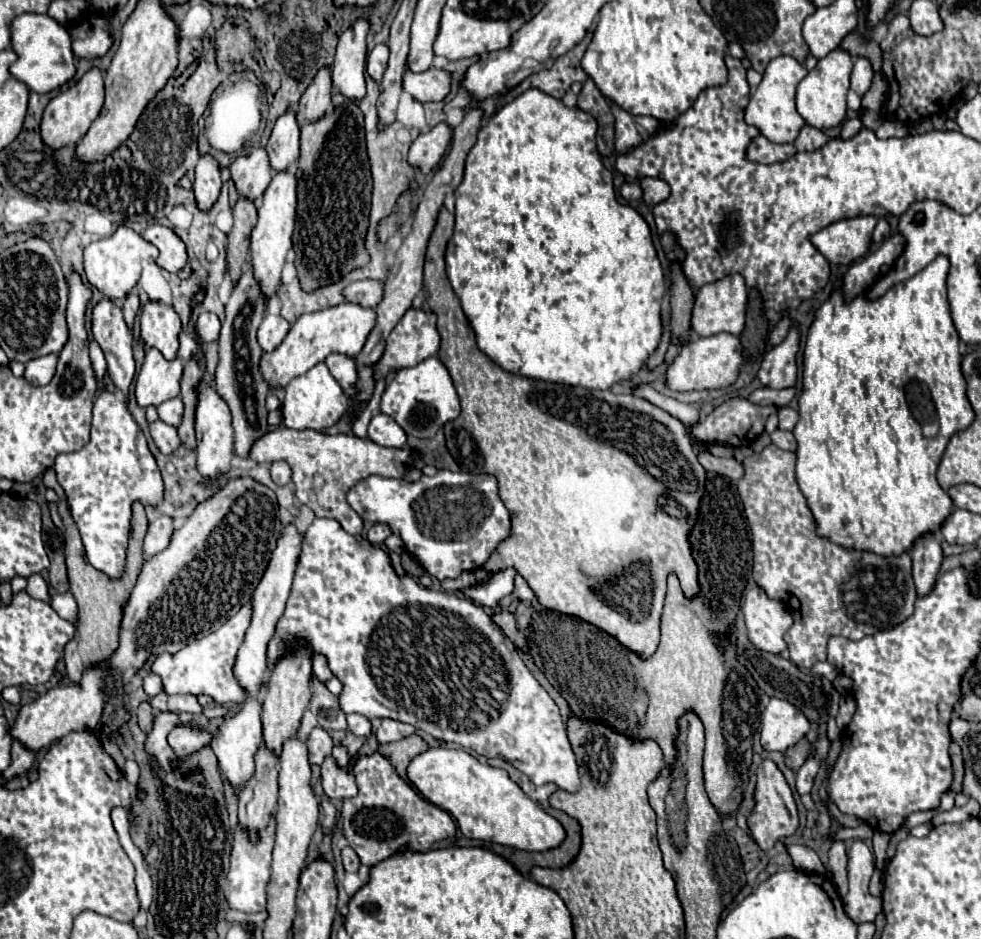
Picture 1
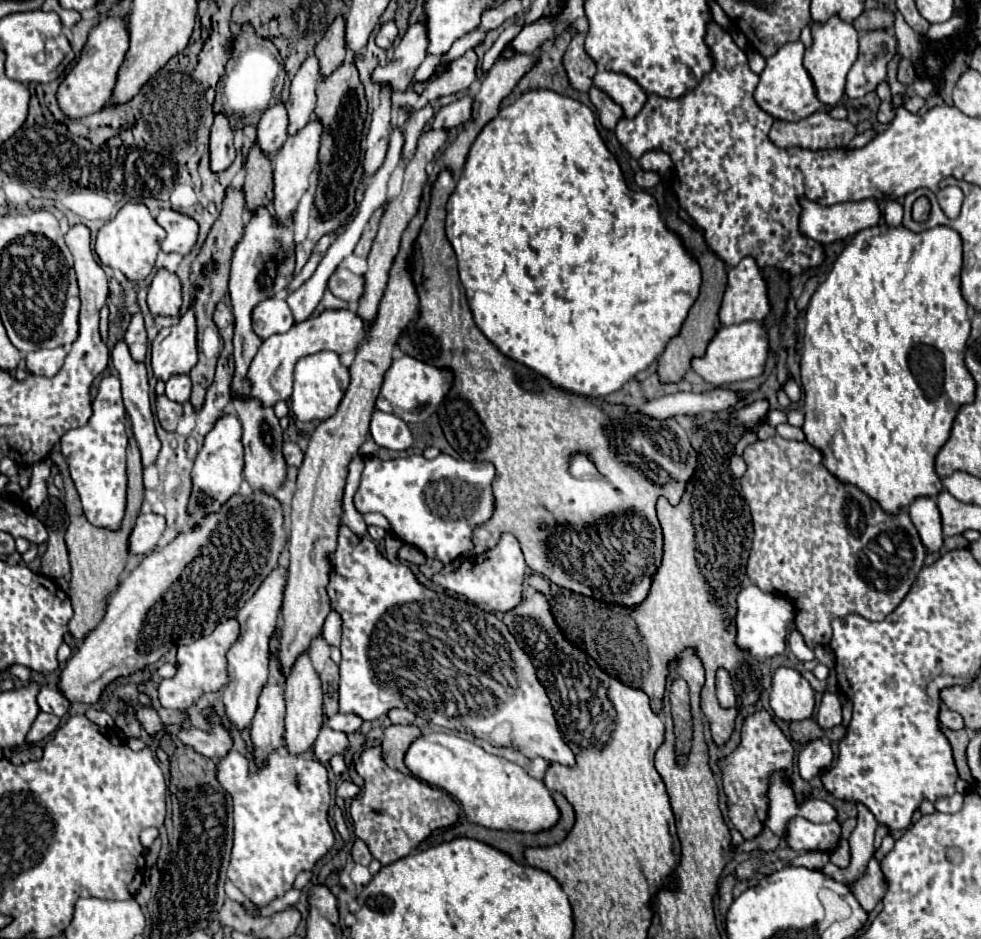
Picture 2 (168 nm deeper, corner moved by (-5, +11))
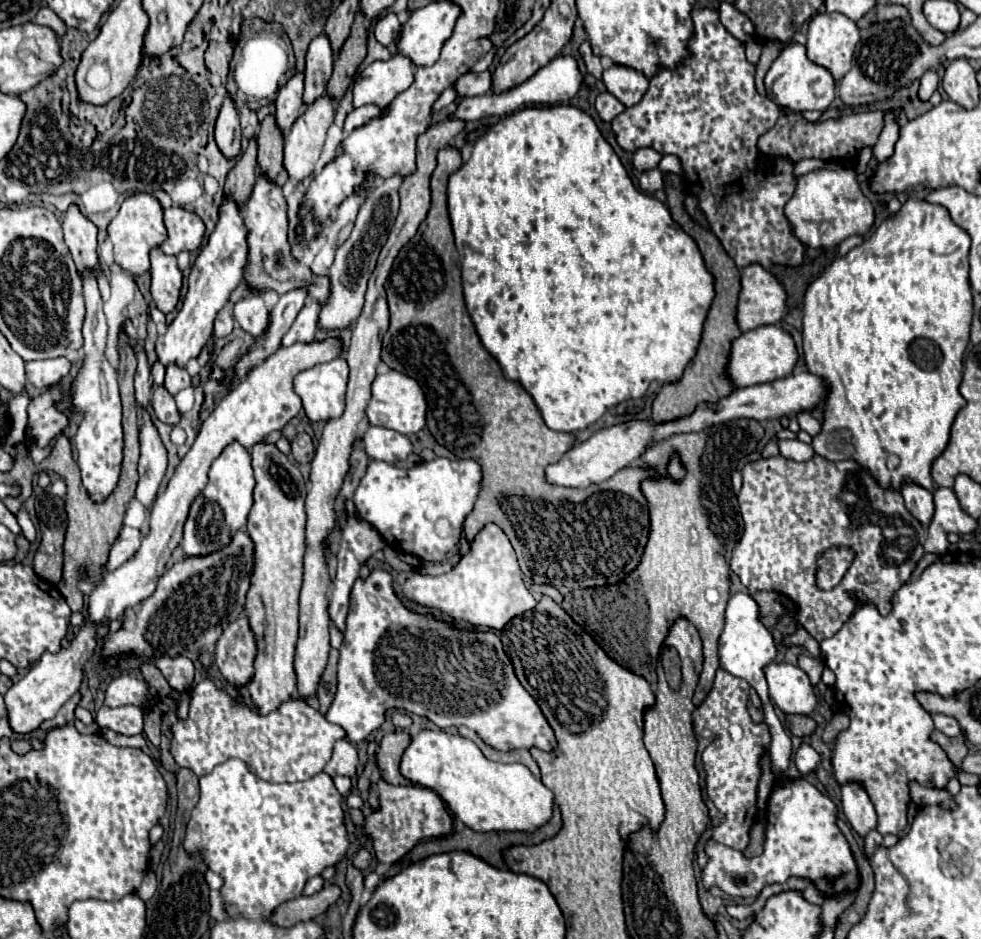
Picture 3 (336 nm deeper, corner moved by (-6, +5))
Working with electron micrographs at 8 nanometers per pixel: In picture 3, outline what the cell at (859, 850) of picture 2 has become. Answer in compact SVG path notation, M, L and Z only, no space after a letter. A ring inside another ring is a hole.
M859 782L841 784L841 804L843 804L843 814L847 816L849 824L861 836L865 836L869 830L875 828L875 824L877 824L875 808L873 808L865 788Z

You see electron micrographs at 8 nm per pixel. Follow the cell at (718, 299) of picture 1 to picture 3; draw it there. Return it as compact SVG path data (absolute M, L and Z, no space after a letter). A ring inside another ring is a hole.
M759 264L741 270L741 294L737 306L737 322L743 332L781 322L785 314L785 288Z

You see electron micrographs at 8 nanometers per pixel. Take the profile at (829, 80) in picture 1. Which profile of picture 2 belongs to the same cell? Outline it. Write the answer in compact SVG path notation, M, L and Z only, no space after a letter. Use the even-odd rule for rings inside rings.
M832 16L828 22L812 26L812 38L814 38L814 44L810 46L810 50L806 50L804 68L808 70L808 74L814 82L818 100L824 106L834 108L840 102L840 98L844 96L848 70L852 68L852 64L856 62L856 56L858 56L858 32L854 30L852 24L842 22L838 16Z

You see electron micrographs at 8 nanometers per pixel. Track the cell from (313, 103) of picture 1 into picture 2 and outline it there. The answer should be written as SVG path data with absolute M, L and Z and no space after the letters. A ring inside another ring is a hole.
M336 18L334 24L326 30L322 42L316 46L314 56L318 58L320 78L330 76L344 62L344 18Z

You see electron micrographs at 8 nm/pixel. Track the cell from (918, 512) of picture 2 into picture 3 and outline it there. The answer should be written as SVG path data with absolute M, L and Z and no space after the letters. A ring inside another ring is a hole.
M903 482L901 486L901 494L903 494L903 500L905 500L905 506L907 510L923 524L923 526L929 526L931 522L931 516L933 516L933 492L919 486L919 484L913 484L913 482Z

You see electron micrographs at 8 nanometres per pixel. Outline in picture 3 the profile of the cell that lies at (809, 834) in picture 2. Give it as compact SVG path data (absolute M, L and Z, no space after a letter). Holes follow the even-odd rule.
M781 776L777 780L771 796L769 796L769 802L767 802L767 828L765 828L763 854L753 858L753 860L747 860L739 850L723 846L715 840L707 840L705 842L705 852L709 856L709 862L703 868L703 876L701 876L703 886L707 890L717 886L733 898L755 898L767 884L773 884L773 882L783 884L791 876L799 876L799 878L811 880L823 896L839 896L839 894L857 890L857 886L861 884L859 868L855 864L855 858L851 854L851 848L849 848L845 836L841 834L841 830L835 824L835 818L837 818L837 806L825 794L821 794L813 784L809 784L805 778ZM735 876L743 876L745 884L737 884L733 880Z

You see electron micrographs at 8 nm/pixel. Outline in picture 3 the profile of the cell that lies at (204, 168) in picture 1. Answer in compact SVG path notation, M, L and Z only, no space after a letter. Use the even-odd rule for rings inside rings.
M231 96L225 98L217 124L215 124L215 140L219 150L233 158L241 152L241 124L239 124L239 112L235 108L235 102Z

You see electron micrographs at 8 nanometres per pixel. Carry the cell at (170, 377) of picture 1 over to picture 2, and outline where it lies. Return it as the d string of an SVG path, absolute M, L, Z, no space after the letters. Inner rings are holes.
M190 308L180 316L180 324L162 328L152 342L152 372L156 380L168 382L172 376L188 374L198 360L196 322Z

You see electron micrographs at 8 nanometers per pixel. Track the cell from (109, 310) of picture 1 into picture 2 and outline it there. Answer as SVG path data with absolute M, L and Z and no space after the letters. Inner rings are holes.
M118 340L114 350L112 350L112 364L114 370L118 372L120 380L122 380L122 396L124 396L124 406L128 412L128 420L134 432L134 438L140 446L142 452L142 464L150 464L156 460L158 450L160 450L160 440L156 438L154 432L154 418L152 418L152 410L150 410L150 400L148 400L148 376L146 376L146 368L142 362L134 362L134 358L130 358L130 348L126 346L124 340Z

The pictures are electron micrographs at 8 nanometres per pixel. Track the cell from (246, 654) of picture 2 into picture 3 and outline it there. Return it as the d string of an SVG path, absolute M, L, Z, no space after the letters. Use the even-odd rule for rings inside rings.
M247 616L233 620L215 644L215 664L221 674L237 686L243 686L253 676L253 660L257 656L257 640L247 624Z

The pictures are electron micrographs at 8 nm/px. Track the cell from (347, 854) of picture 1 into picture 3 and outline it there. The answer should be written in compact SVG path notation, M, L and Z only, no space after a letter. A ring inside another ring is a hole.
M359 850L357 854L355 854L355 858L353 858L353 866L357 868L357 870L367 870L369 868L369 864L371 864L371 854L369 854L369 850Z

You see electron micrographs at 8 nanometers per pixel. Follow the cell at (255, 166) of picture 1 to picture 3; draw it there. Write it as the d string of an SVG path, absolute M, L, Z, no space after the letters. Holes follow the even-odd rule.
M303 72L291 76L287 84L279 90L277 100L275 100L275 116L277 116L277 126L281 128L283 134L289 132L291 124L297 120L303 108Z

